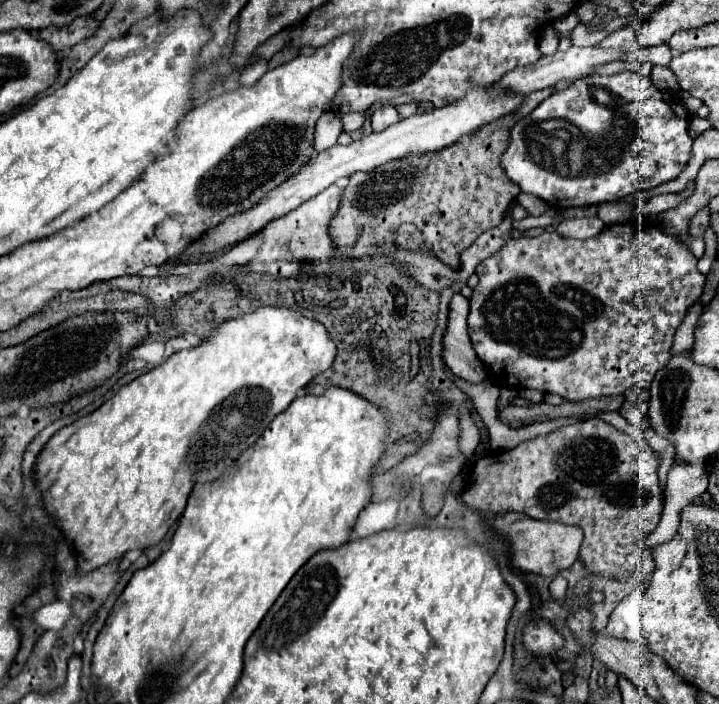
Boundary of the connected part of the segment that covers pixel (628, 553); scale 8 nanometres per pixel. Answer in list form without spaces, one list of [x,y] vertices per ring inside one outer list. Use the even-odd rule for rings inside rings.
[[[598,418],[562,426],[550,434],[526,440],[512,450],[492,450],[480,456],[472,466],[462,500],[468,508],[480,514],[522,512],[536,520],[578,526],[584,530],[584,542],[580,548],[584,568],[594,576],[626,582],[638,572],[640,566],[640,556],[636,552],[638,542],[642,542],[656,528],[664,508],[658,480],[658,454],[652,452],[652,458],[642,454],[634,456],[630,444],[632,438],[626,432],[620,432],[612,424]]]

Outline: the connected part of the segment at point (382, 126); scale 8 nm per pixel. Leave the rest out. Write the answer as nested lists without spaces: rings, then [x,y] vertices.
[[[380,106],[374,110],[372,114],[372,130],[374,132],[380,132],[380,130],[386,130],[388,126],[400,122],[400,114],[396,112],[394,106]]]

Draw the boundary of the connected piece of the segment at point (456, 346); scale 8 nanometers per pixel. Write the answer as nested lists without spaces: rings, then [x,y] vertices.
[[[454,294],[450,300],[448,324],[442,338],[442,358],[452,374],[460,376],[470,384],[480,384],[488,378],[486,366],[474,354],[468,338],[468,300],[462,294]]]

